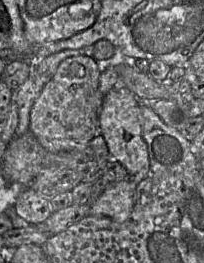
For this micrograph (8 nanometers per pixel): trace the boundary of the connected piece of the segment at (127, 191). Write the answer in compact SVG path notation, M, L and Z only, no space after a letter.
M127 177L111 183L90 205L92 216L104 216L123 222L130 216L134 205L137 180Z

